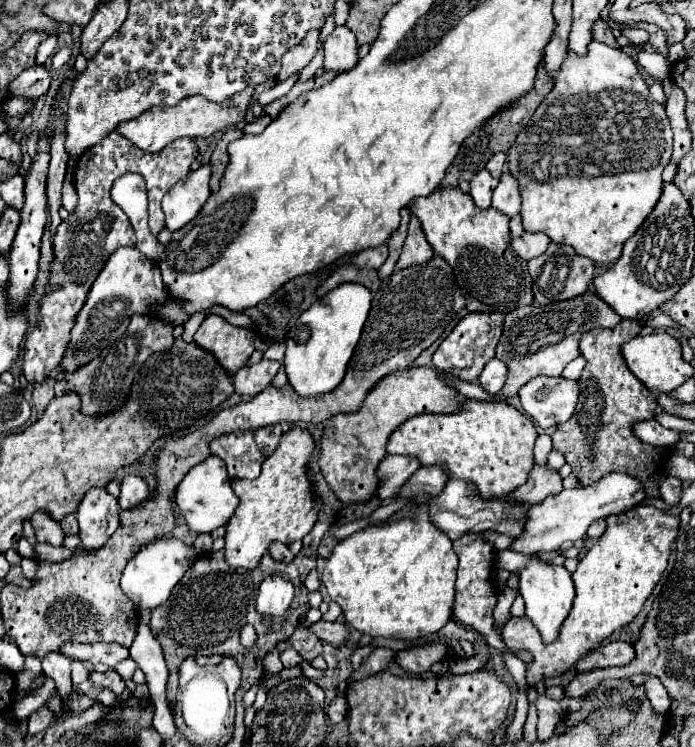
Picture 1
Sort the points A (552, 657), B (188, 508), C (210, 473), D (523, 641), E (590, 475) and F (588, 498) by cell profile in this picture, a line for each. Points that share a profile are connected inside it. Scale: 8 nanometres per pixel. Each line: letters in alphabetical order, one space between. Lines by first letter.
A D
B C
E
F

